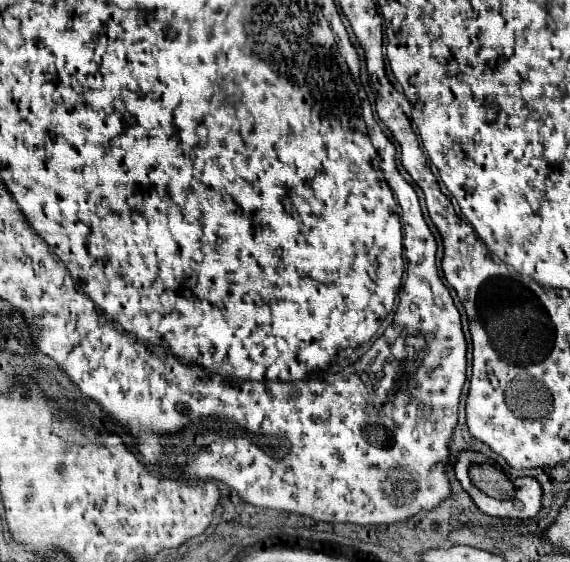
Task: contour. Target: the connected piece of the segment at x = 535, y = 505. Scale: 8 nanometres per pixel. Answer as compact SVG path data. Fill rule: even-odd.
M510 477L514 483L514 497L512 499L492 499L478 491L474 485L462 485L464 491L472 497L472 501L478 505L478 509L492 517L518 517L528 519L534 517L540 511L542 505L542 489L536 479L532 477Z

